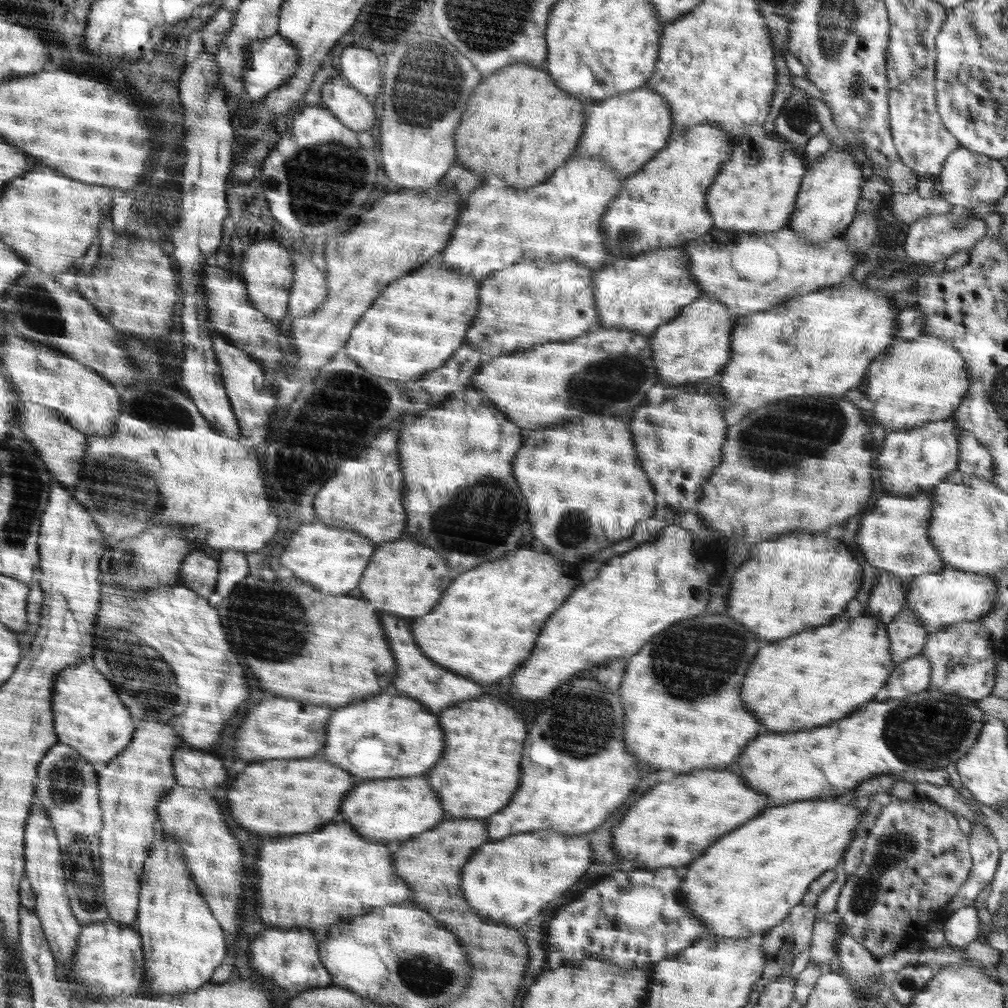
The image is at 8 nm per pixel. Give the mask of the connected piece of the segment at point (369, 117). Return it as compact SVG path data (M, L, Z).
M340 74L322 85L322 106L337 115L347 127L366 131L376 120L376 112L366 96L345 82Z

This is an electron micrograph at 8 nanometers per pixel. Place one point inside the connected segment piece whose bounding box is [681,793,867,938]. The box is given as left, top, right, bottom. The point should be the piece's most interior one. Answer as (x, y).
(747, 883)

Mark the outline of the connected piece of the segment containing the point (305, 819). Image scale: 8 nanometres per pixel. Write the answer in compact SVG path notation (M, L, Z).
M321 756L306 757L306 760L290 760L290 764L288 762L249 763L228 786L228 792L226 792L228 810L226 812L230 820L234 820L234 824L238 824L240 828L244 828L252 835L256 830L258 838L262 840L272 838L272 836L282 838L282 834L288 836L314 833L318 828L328 825L330 820L336 821L337 814L341 812L342 801L345 801L354 784L357 785L358 782L360 782L358 778L354 778L352 774L344 772L342 767L324 760Z

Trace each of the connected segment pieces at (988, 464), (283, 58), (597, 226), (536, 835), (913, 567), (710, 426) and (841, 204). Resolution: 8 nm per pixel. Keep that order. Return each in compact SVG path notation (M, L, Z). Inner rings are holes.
M962 430L958 434L958 464L957 469L960 472L984 477L991 481L994 474L993 460L988 451L978 443L974 434Z
M279 34L248 44L245 48L246 58L250 58L250 64L244 67L242 82L246 82L246 94L250 94L250 102L263 102L263 98L281 84L297 67L297 50L295 46L285 37Z
M580 155L570 157L551 178L528 190L508 186L500 178L490 178L468 196L462 216L456 222L458 226L454 226L454 236L439 257L453 270L466 270L468 276L474 272L474 278L478 280L488 278L494 270L504 270L518 262L530 260L541 260L550 265L571 259L594 271L602 269L610 258L604 250L607 236L601 218L620 192L622 180L604 161L586 160Z
M546 829L516 834L497 842L489 842L477 850L466 862L462 870L461 889L475 914L498 924L506 924L514 930L524 930L524 924L537 917L552 900L561 897L571 886L576 884L588 872L588 866L594 862L594 855L588 847L588 836L562 834L557 830Z
M934 492L920 493L914 497L894 496L884 494L881 498L863 512L863 517L860 523L860 530L856 532L855 544L856 549L860 552L860 556L870 564L877 568L878 575L885 572L891 572L894 576L901 578L905 586L908 586L914 577L921 574L938 573L943 568L943 560L931 545L927 530L931 512L934 510Z
M682 394L672 400L664 399L660 404L646 404L635 410L633 417L628 420L634 434L637 460L641 462L641 469L648 474L654 492L657 492L657 500L660 505L668 505L679 514L695 512L698 504L704 498L704 485L722 462L726 434L728 434L726 433L722 402L718 402L718 406L716 406L716 400L712 396Z
M833 148L828 153L820 156L820 159L810 163L810 168L805 174L805 180L801 182L801 190L797 194L797 206L792 217L789 218L789 224L786 228L793 230L796 234L801 234L808 242L825 242L833 240L834 237L842 235L857 214L857 204L860 202L860 192L867 178L862 175L862 166L856 164L856 158L850 150Z

